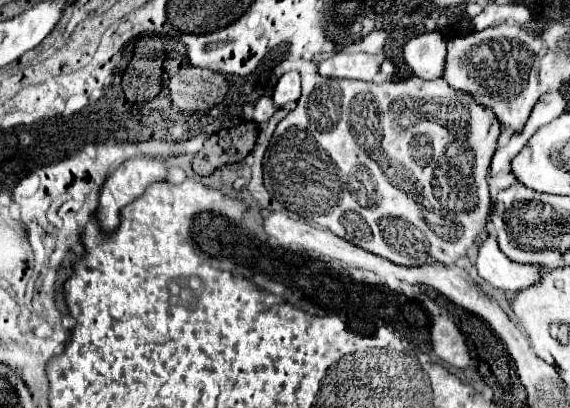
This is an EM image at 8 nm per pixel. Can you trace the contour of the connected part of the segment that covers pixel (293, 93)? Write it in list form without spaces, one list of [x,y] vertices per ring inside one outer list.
[[[291,71],[291,73],[285,73],[277,85],[275,85],[275,91],[273,91],[273,101],[283,107],[285,103],[289,101],[297,101],[301,95],[301,81],[299,81],[299,73]]]

